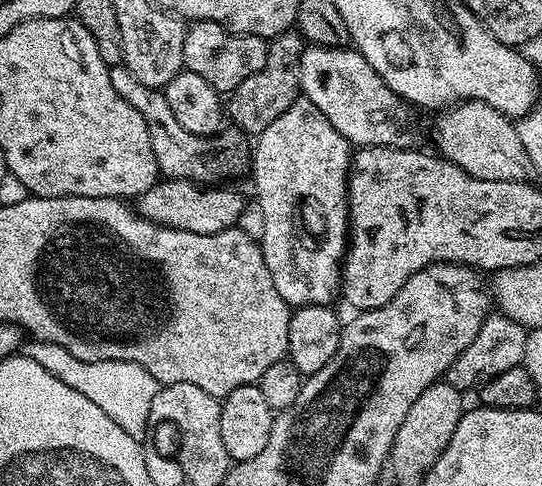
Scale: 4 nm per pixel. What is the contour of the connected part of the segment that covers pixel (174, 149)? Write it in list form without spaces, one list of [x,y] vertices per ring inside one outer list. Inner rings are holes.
[[[122,65],[109,67],[109,75],[115,92],[119,92],[119,96],[123,96],[123,100],[127,100],[139,116],[143,116],[147,132],[151,132],[151,148],[155,148],[157,169],[165,178],[182,178],[198,184],[221,184],[226,180],[237,180],[233,178],[250,169],[251,146],[240,130],[225,128],[209,136],[195,136],[187,132],[179,120],[175,120],[167,105],[164,89],[152,90],[139,84],[139,80],[135,80],[135,76],[131,76],[131,72],[127,72]]]

